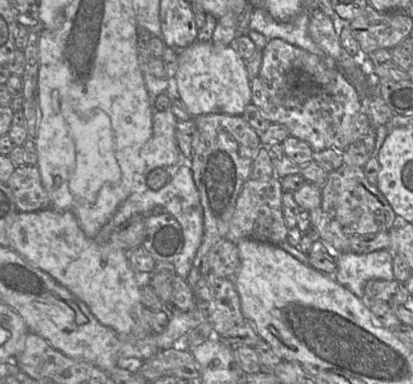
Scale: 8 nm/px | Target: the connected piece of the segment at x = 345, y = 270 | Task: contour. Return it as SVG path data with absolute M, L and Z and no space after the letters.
M388 249L376 250L367 254L357 254L351 251L339 252L336 270L334 274L329 275L362 299L364 296L364 286L367 281L372 279L394 279L392 262L392 254Z

